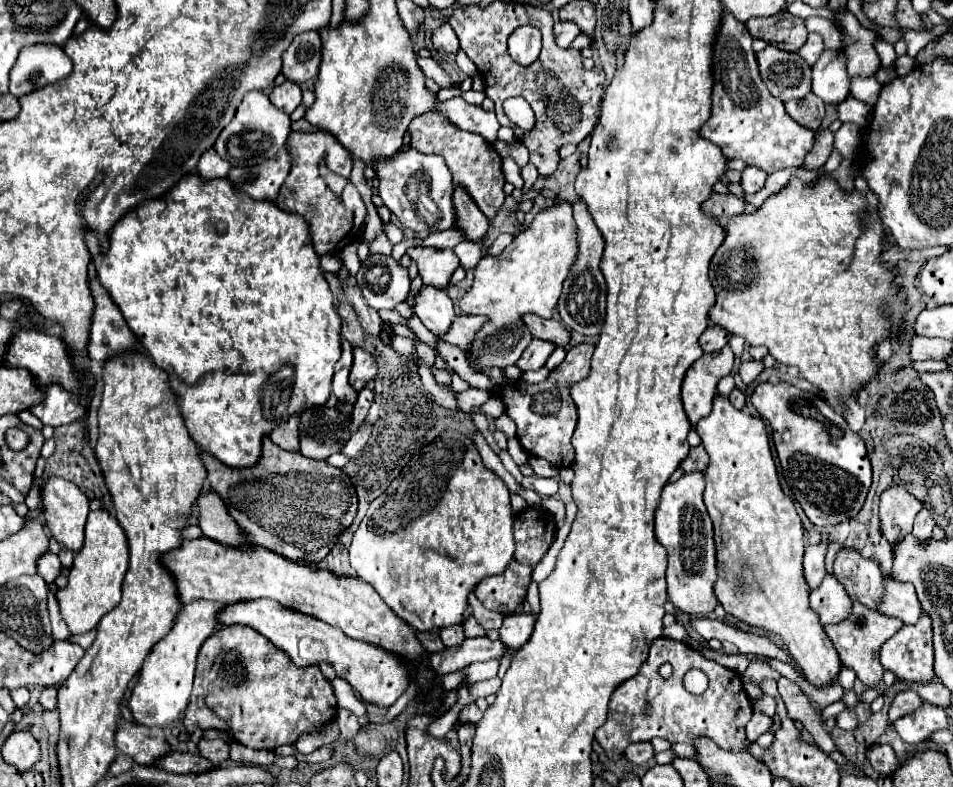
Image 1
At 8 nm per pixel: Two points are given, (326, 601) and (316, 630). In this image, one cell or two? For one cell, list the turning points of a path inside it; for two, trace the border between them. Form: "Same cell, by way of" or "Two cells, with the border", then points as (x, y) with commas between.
Two cells, with the border (283, 605), (301, 612), (301, 614), (321, 620), (321, 622), (326, 622), (331, 626), (339, 627), (345, 633), (345, 636), (355, 640)

